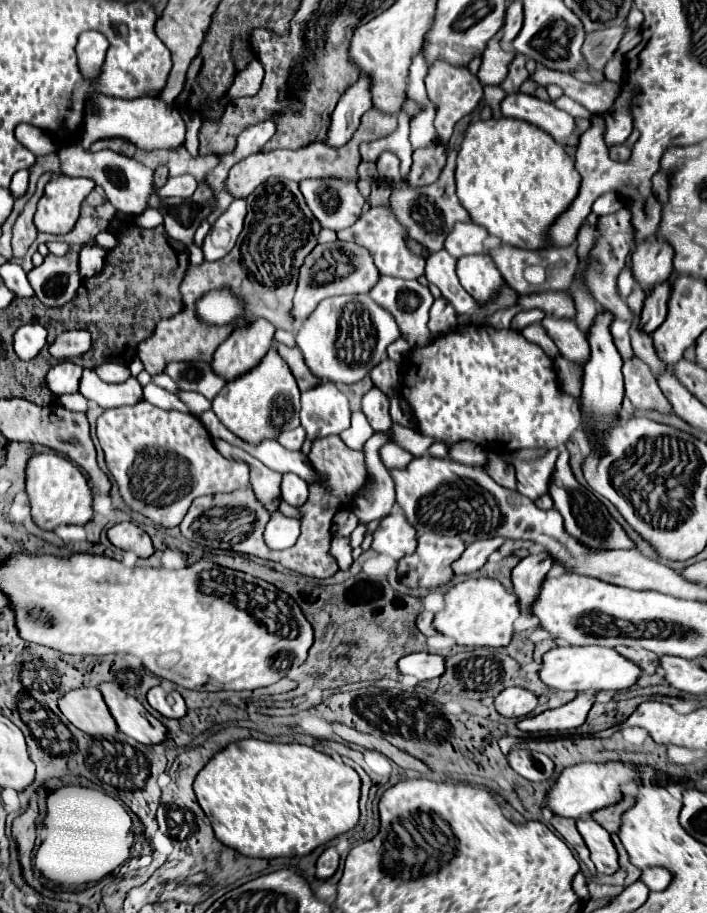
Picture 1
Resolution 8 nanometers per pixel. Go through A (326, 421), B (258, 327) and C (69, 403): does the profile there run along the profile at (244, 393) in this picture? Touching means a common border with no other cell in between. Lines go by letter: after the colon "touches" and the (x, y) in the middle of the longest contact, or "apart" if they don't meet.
A: touches (299, 408)
B: touches (251, 368)
C: apart

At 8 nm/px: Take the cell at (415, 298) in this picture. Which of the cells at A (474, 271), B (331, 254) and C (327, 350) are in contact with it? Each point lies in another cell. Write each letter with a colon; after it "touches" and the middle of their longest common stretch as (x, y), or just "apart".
A: apart
B: touches (374, 285)
C: touches (387, 311)

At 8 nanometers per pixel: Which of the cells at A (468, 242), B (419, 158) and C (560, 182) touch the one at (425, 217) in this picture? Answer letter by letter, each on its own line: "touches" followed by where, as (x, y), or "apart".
A: touches (445, 238)
B: touches (425, 184)
C: touches (464, 207)

